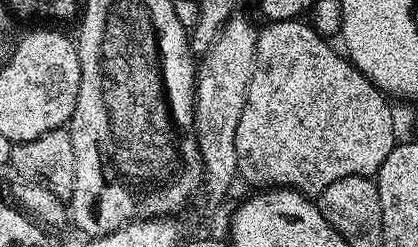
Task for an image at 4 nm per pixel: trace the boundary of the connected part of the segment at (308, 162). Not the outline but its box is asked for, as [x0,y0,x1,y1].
[237,19,397,197]

